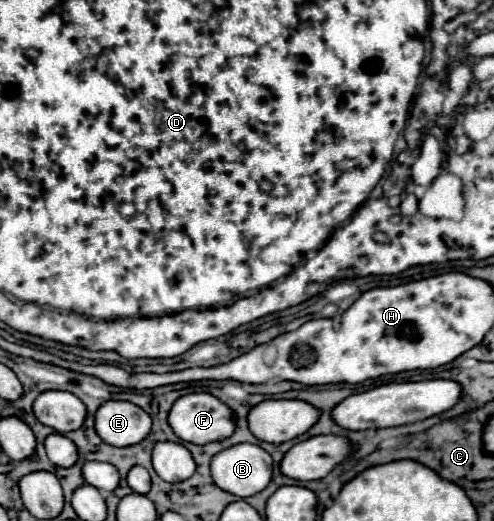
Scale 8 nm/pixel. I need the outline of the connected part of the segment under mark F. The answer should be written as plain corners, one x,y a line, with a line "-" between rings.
190,393
190,395
176,399
176,403
172,405
172,409
168,413
168,423
182,441
196,443
196,445
220,441
234,433
234,413
220,399
216,399
210,393

